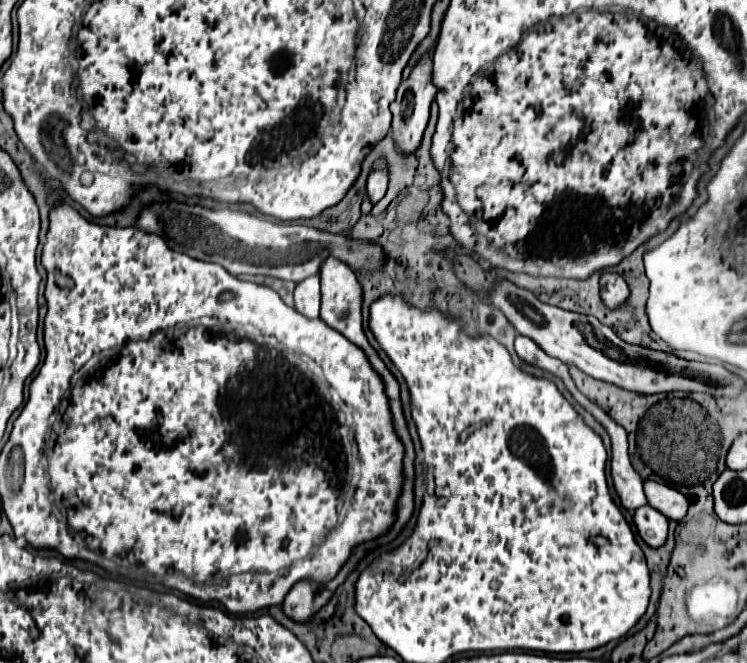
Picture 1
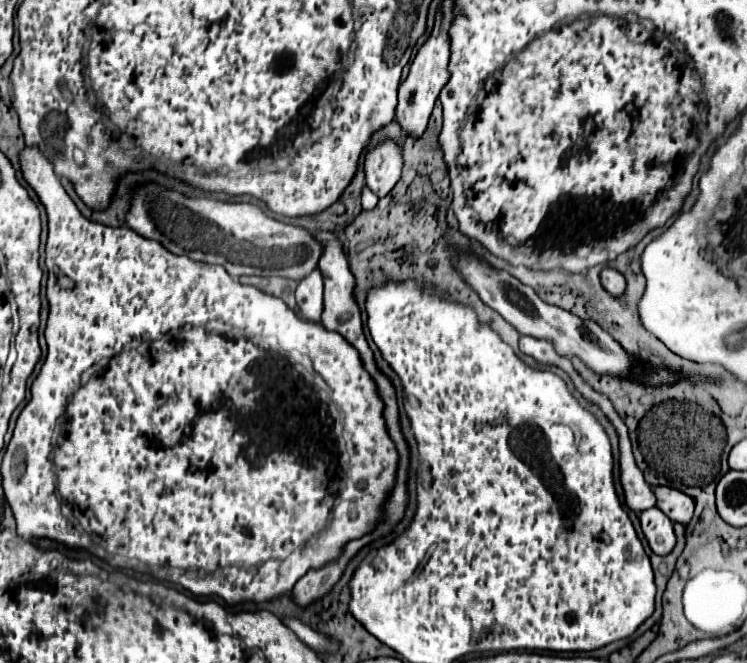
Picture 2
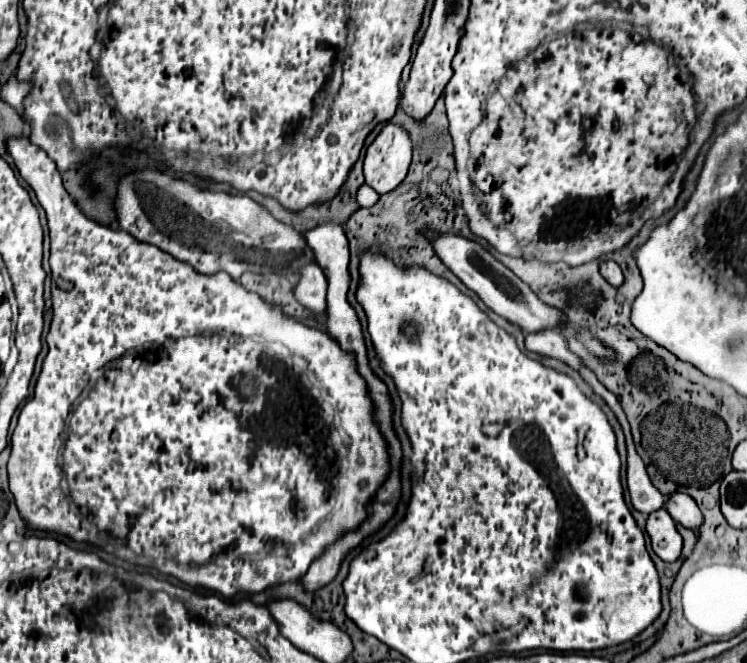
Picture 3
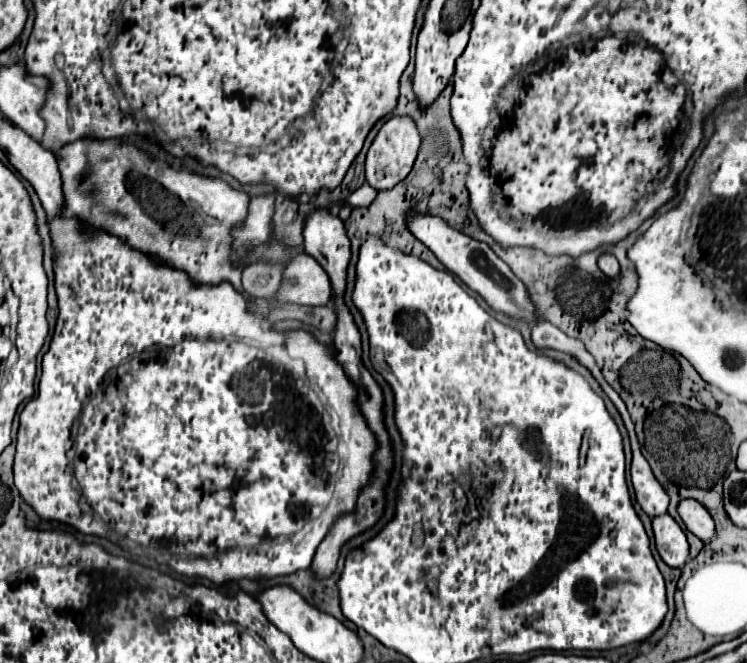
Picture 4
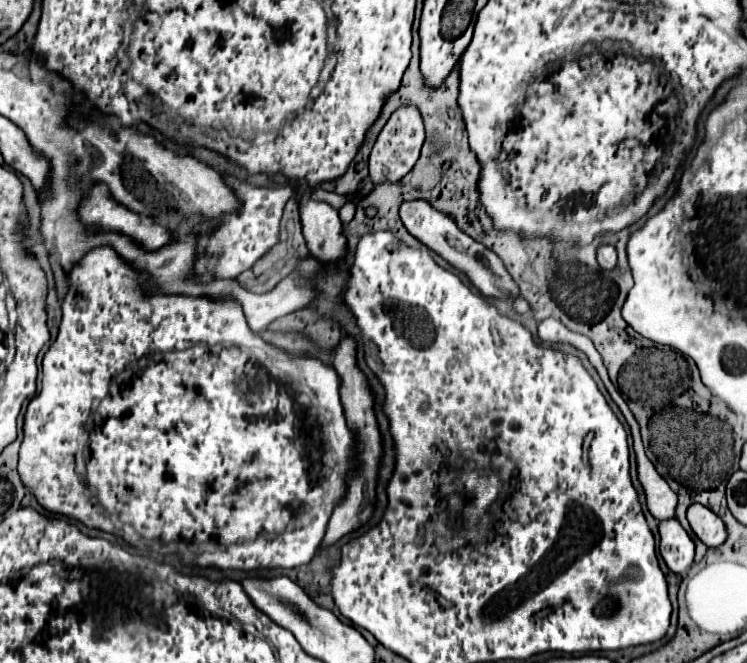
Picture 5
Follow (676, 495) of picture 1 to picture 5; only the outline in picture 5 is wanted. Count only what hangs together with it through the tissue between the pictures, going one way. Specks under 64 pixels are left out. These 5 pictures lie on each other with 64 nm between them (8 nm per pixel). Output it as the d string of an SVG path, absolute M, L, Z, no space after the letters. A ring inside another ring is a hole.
M690 504L686 512L688 524L692 532L706 544L706 546L720 546L726 540L726 528L720 516L716 516L710 508L702 504Z

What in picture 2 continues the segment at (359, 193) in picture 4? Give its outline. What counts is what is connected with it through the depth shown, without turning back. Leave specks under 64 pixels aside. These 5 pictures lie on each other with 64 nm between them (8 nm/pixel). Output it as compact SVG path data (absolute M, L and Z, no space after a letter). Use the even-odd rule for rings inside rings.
M367 186L361 192L361 206L363 210L372 210L378 203L379 198Z

